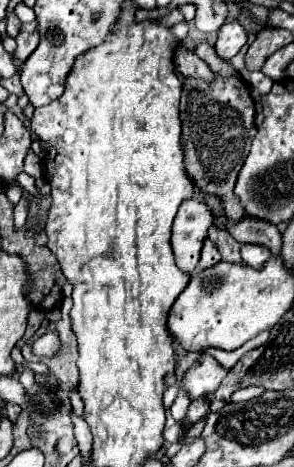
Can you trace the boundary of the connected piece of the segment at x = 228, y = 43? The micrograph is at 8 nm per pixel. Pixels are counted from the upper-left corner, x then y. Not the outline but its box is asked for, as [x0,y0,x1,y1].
[214,22,248,60]

